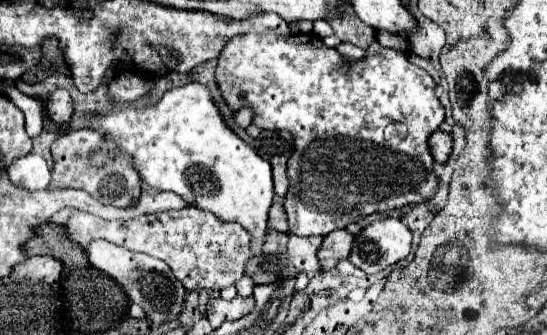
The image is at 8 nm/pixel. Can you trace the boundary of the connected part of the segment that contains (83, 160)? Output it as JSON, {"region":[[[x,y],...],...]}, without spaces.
{"region":[[[75,130],[57,138],[51,146],[55,166],[51,170],[49,190],[79,188],[89,192],[99,202],[115,208],[127,208],[129,204],[137,202],[141,196],[141,178],[133,168],[133,164],[129,164],[129,156],[125,156],[125,152],[119,152],[119,156],[109,160],[109,164],[103,164],[101,168],[97,168],[89,164],[89,152],[97,148],[105,148],[105,144],[101,144],[101,136],[93,130]]]}

